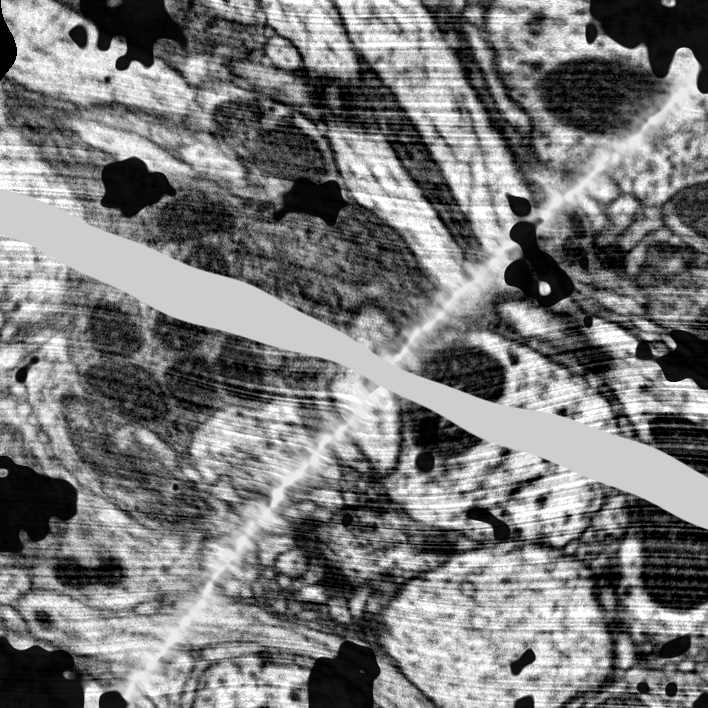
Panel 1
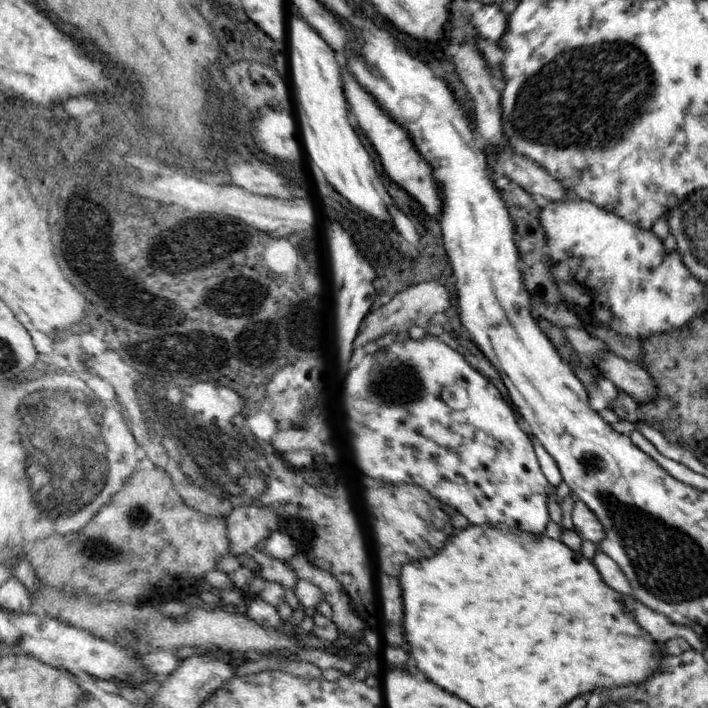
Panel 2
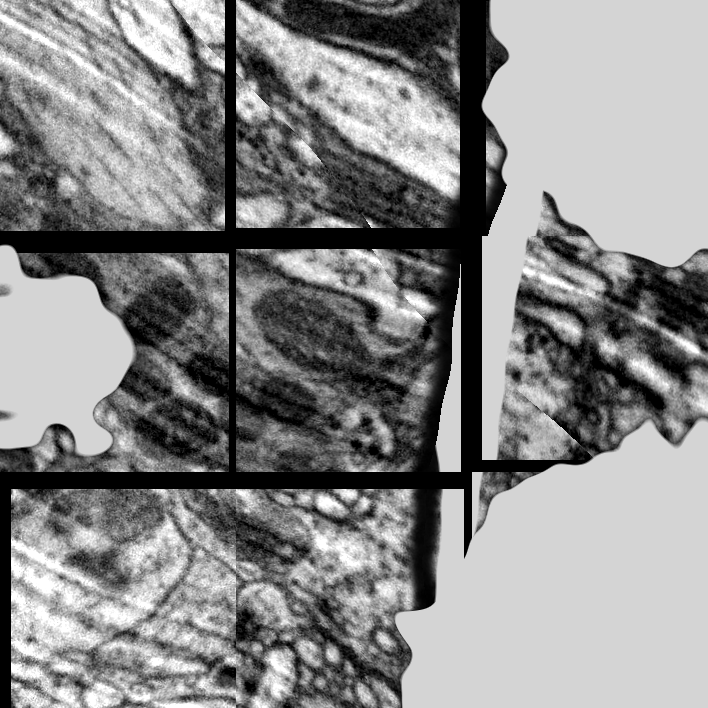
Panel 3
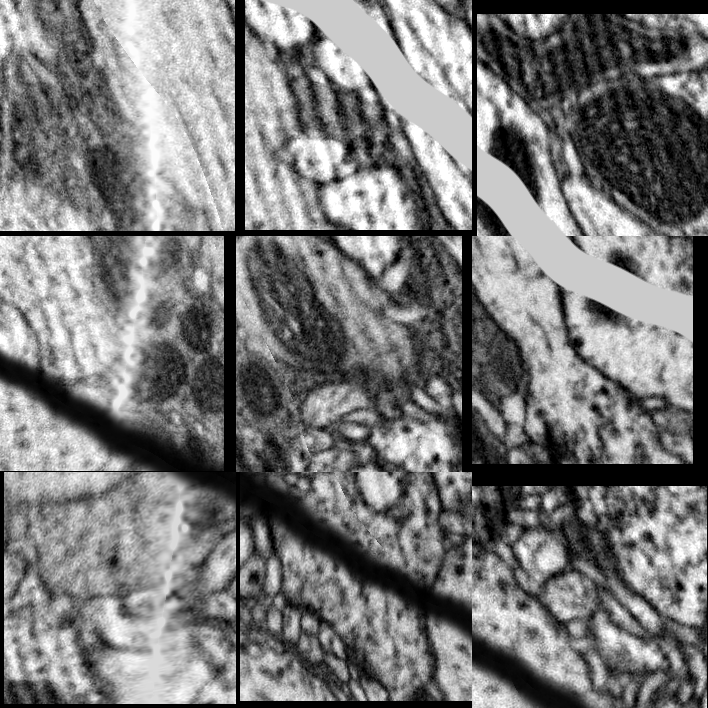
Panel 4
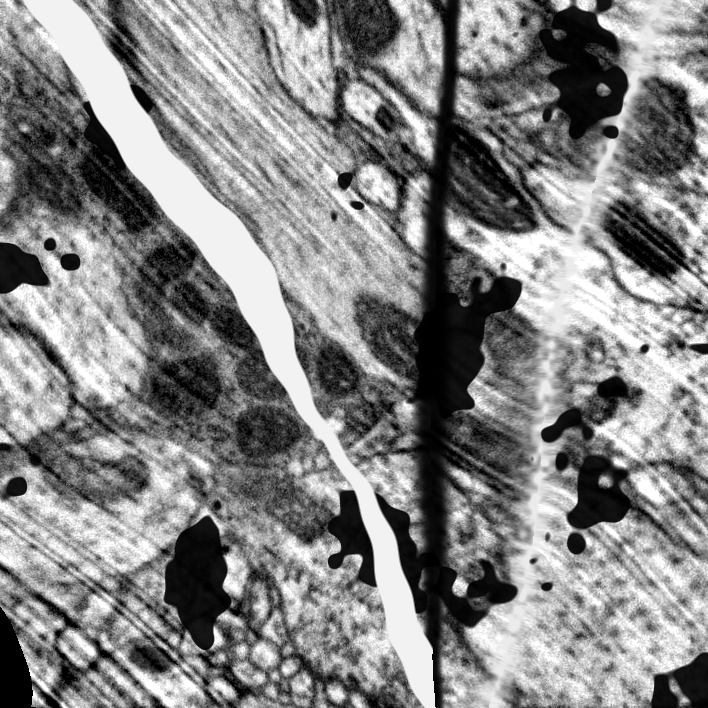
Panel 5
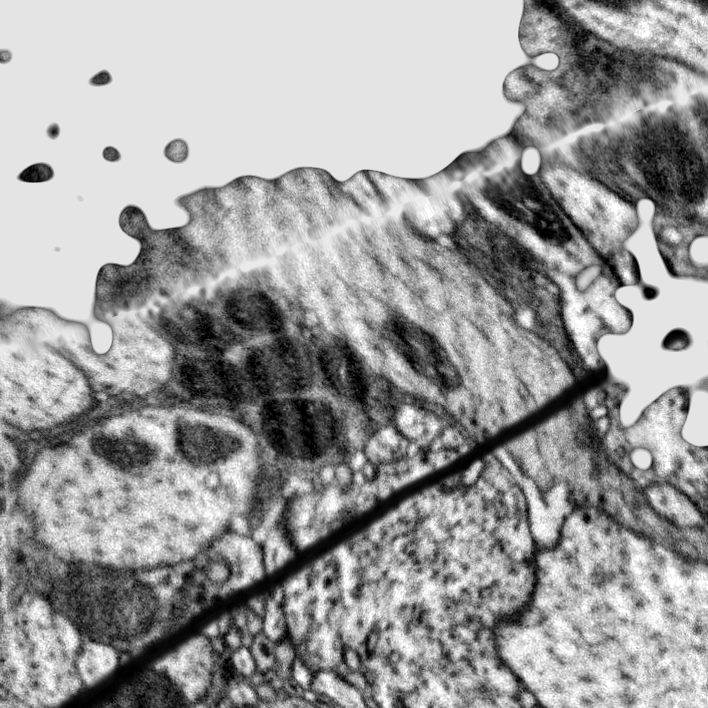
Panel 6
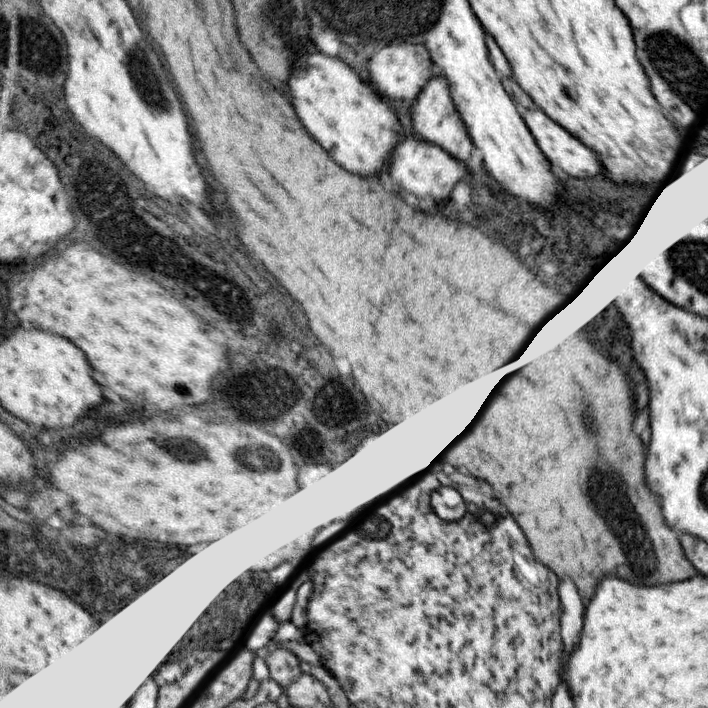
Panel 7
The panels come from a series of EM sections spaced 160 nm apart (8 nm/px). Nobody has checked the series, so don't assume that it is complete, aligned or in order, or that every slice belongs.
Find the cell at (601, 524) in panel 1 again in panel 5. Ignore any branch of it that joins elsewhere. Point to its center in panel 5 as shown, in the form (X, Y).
(663, 485)

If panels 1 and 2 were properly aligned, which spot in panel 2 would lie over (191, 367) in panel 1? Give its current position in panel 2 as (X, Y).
(251, 326)

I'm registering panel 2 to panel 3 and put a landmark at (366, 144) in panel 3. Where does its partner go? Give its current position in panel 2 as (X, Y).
(394, 182)

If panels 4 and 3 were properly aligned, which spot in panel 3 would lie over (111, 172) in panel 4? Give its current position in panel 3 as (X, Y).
(63, 218)

